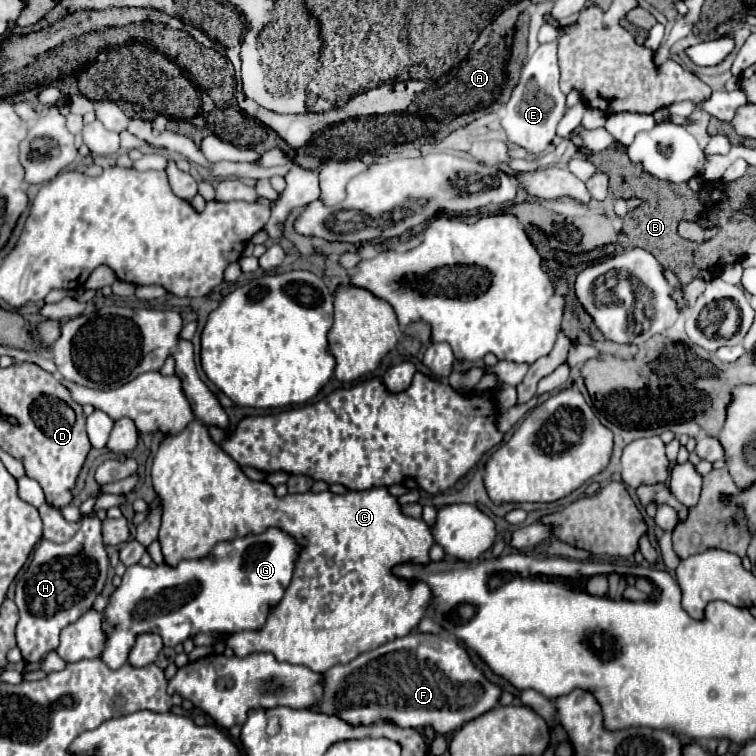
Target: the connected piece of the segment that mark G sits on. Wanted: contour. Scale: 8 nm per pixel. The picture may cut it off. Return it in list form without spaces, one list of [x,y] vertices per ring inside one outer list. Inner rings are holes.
[[[268,528],[262,534],[220,542],[206,558],[182,560],[174,568],[164,562],[156,566],[128,566],[102,612],[106,642],[100,660],[112,670],[120,668],[126,664],[136,636],[144,632],[160,634],[164,646],[174,648],[202,632],[260,630],[268,612],[290,586],[300,550],[302,546],[290,534],[280,528]]]

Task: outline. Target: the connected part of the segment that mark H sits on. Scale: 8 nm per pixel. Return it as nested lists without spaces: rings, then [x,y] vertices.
[[[102,494],[96,498],[92,514],[82,520],[82,528],[64,544],[40,540],[34,550],[32,562],[20,582],[16,584],[16,606],[20,610],[20,622],[16,628],[18,648],[24,662],[40,662],[50,650],[58,648],[58,636],[62,628],[76,622],[84,612],[92,608],[94,598],[102,592],[108,570],[108,556],[100,536],[100,522],[94,516],[100,508],[120,506],[124,496]]]

